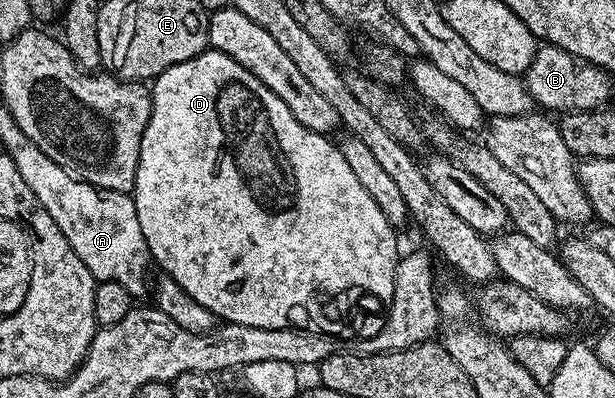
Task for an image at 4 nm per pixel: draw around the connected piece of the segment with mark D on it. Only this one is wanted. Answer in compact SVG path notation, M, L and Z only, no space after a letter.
M209 48L196 58L191 58L182 64L174 64L170 68L166 68L166 72L162 72L151 83L150 97L152 100L152 111L150 112L150 118L144 129L142 144L140 145L134 197L136 199L136 211L138 212L138 224L142 224L142 236L144 237L144 243L148 246L151 261L155 265L157 262L162 268L160 270L165 275L172 277L187 292L189 297L197 301L198 304L202 304L202 308L208 309L217 319L223 320L225 323L233 322L239 326L266 328L267 330L287 330L289 328L312 330L315 327L317 331L339 336L341 339L350 337L355 339L373 338L384 326L386 311L394 296L394 280L396 279L396 263L398 261L398 253L396 254L397 231L388 223L386 216L382 216L382 208L378 208L374 196L370 196L370 192L366 192L366 188L362 188L362 184L358 181L358 176L354 176L354 168L350 168L350 164L346 164L346 159L342 157L339 145L335 141L331 142L331 137L315 134L313 130L308 130L304 127L290 112L290 108L286 108L286 104L282 104L282 100L278 96L274 96L274 92L270 92L270 88L266 88L266 84L258 81L256 75L249 72L246 68L242 68L242 64L238 64L229 54L221 54L219 50Z

